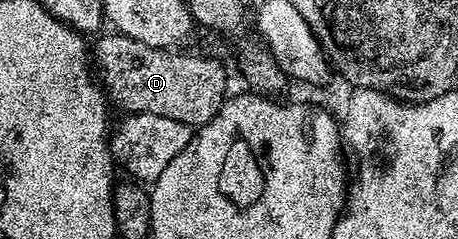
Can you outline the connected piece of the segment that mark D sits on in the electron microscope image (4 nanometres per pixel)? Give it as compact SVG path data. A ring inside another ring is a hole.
M109 31L106 37L100 37L91 45L92 64L101 68L100 80L103 82L106 98L114 106L122 105L126 114L163 115L163 119L175 119L175 123L200 127L221 110L221 104L227 99L225 88L228 87L229 81L225 78L224 67L213 57L192 57L189 53L181 53L185 51L147 47L147 43L139 43L116 31Z

